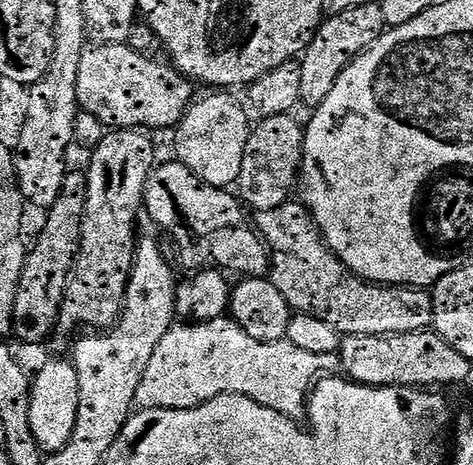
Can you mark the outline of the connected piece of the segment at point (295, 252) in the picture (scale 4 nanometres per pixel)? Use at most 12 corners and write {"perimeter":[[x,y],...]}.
{"perimeter":[[307,205],[257,212],[270,279],[341,335],[432,329],[427,288],[351,273]]}

